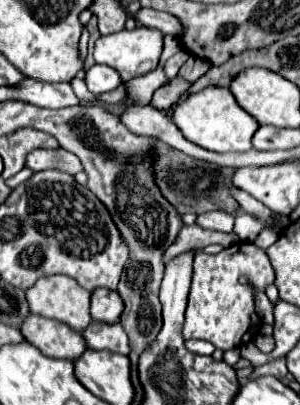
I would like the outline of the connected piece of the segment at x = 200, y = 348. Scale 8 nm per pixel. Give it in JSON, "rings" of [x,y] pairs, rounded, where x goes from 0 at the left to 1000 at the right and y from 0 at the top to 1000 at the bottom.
{"rings":[[[617,840],[617,859],[630,859],[630,869],[650,874],[710,874],[710,849],[677,844],[677,840]]]}

